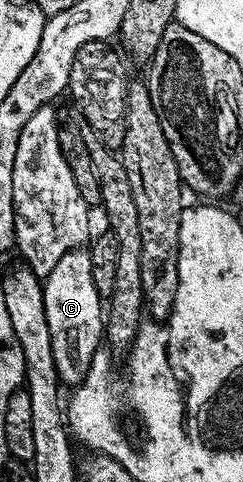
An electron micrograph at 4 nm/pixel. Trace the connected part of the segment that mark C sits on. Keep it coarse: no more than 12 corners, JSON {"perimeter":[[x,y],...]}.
{"perimeter":[[88,251],[43,283],[58,381],[79,385],[102,347],[103,297]]}

